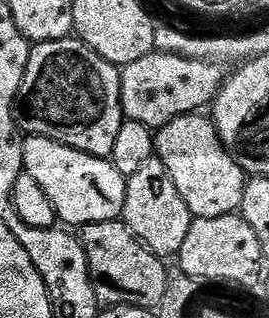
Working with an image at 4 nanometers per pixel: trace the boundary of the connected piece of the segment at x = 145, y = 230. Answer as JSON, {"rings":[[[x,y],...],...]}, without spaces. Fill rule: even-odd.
{"rings":[[[155,157],[147,161],[139,173],[128,176],[123,222],[149,250],[162,257],[176,256],[183,248],[183,241],[193,221],[192,213],[187,209],[183,197],[179,197],[179,189],[175,189],[175,181],[171,181],[171,173],[167,173],[161,159]]]}

